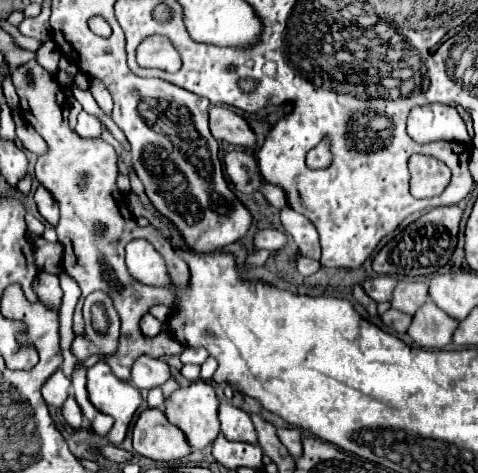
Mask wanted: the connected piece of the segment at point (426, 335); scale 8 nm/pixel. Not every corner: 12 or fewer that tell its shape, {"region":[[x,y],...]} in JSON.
{"region":[[431,300],[415,314],[407,330],[423,348],[445,348],[453,320]]}

